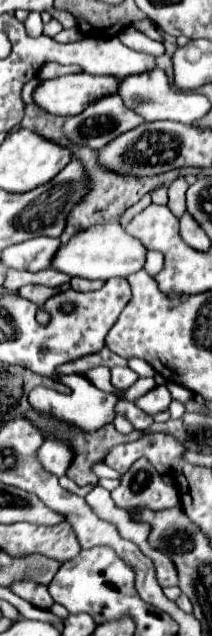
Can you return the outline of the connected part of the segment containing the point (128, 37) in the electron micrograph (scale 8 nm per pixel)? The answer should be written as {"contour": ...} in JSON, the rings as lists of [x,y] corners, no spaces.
{"contour":[[[127,27],[119,33],[119,39],[131,47],[131,49],[137,49],[137,51],[143,51],[143,53],[149,53],[149,55],[163,55],[165,53],[165,47],[163,43],[159,41],[151,41],[149,37],[145,37],[143,33],[139,33],[135,27]]]}

